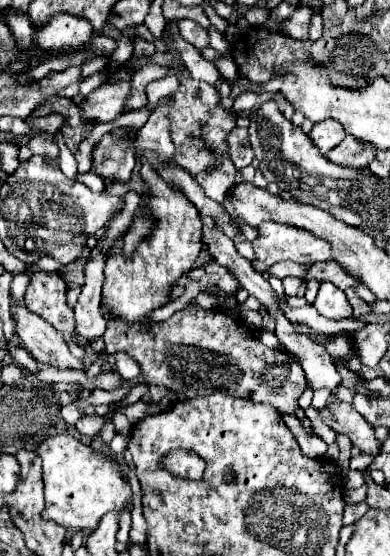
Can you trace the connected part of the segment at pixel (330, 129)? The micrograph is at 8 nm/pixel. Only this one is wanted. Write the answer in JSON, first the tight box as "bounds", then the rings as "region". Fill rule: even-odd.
{"bounds":[308,120,344,154],"region":[[[322,120],[322,122],[318,122],[318,124],[314,124],[314,128],[310,130],[310,134],[308,134],[314,142],[316,142],[316,146],[326,154],[328,150],[332,150],[334,146],[338,146],[342,140],[344,140],[344,128],[336,122],[336,120]]]}

